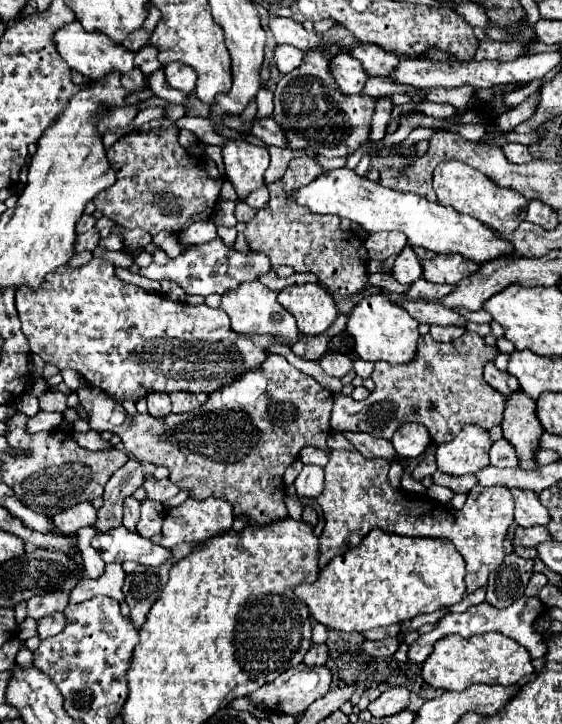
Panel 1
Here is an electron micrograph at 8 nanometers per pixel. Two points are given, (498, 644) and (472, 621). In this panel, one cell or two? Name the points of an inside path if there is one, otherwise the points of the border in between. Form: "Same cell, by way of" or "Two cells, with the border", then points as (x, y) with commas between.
Two cells, with the border (430, 656), (435, 642), (448, 635), (471, 638), (471, 636), (496, 632), (518, 642), (524, 649), (527, 649), (532, 659)

